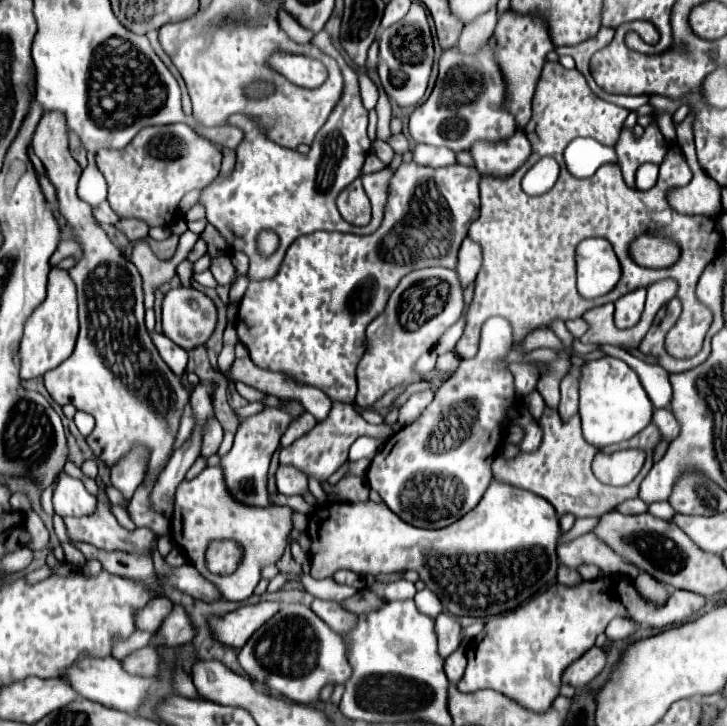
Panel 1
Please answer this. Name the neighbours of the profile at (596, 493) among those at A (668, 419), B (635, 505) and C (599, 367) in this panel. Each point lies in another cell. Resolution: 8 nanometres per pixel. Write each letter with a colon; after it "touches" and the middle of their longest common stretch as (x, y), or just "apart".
A: touches (657, 428)
B: touches (623, 501)
C: touches (583, 435)

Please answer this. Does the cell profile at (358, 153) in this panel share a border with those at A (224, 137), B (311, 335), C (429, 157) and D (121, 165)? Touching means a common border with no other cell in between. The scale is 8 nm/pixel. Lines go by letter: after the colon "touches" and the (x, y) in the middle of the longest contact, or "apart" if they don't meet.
A: touches (240, 129)
B: touches (332, 231)
C: apart
D: touches (211, 182)

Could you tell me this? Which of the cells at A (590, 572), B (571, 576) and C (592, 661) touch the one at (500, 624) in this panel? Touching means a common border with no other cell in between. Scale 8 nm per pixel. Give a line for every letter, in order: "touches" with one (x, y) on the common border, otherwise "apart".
A: touches (591, 580)
B: touches (567, 584)
C: touches (573, 661)

